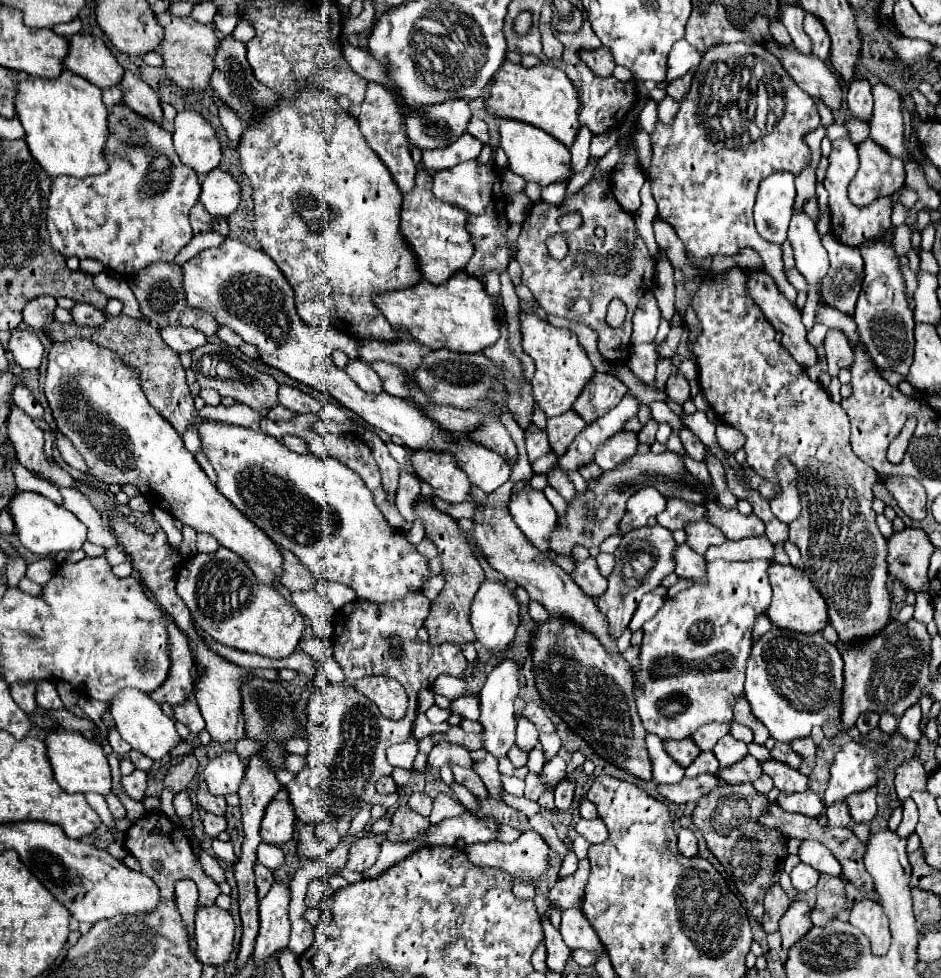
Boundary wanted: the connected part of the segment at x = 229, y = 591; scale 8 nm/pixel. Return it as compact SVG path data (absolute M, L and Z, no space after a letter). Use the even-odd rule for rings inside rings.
M220 547L216 553L196 553L186 559L178 571L176 593L190 609L194 623L214 641L232 649L284 659L302 639L302 615L276 587L260 583L250 567L226 547Z

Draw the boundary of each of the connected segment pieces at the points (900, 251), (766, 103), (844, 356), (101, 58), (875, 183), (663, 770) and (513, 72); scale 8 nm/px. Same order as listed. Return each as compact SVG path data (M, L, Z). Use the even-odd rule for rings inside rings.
M898 225L894 227L894 241L892 241L892 247L894 247L894 253L896 257L902 257L906 255L912 247L910 247L910 229L906 225Z
M732 43L728 47L728 51L722 49L708 49L702 55L702 61L698 65L698 69L694 71L694 79L692 79L692 87L686 93L686 97L682 101L678 101L678 113L674 117L674 121L670 125L664 125L662 121L656 123L654 131L652 131L652 163L650 163L650 185L652 185L652 195L658 203L658 213L664 215L664 219L674 227L676 235L680 237L680 241L684 243L686 251L692 253L696 259L706 259L706 257L714 257L714 255L736 255L738 251L752 247L756 253L760 253L762 261L764 261L764 271L772 275L772 279L780 281L786 279L782 267L782 249L776 243L768 243L764 239L760 239L760 235L754 229L752 223L752 207L754 207L754 199L758 193L758 185L762 179L770 177L772 173L778 171L786 171L792 175L800 175L802 169L806 169L812 161L810 157L810 147L806 145L804 137L814 131L818 127L820 115L818 109L812 101L812 97L804 91L800 91L800 87L796 87L796 83L792 83L792 79L788 79L788 73L780 67L780 61L764 51L764 47L756 45L756 43ZM724 67L724 77L718 77L718 69L722 71ZM708 75L708 85L722 85L720 91L714 91L714 107L716 111L724 111L722 99L716 97L716 93L722 95L722 91L730 91L730 81L738 79L742 81L742 87L750 89L750 97L758 101L758 109L756 109L756 117L744 119L744 127L746 127L746 135L748 139L734 139L734 143L724 143L724 129L714 129L710 127L710 103L706 107L704 113L700 113L700 81L702 77ZM770 109L774 111L776 119L770 119Z
M830 329L826 339L824 339L824 349L826 349L826 365L828 365L828 375L834 379L838 377L840 369L850 369L852 367L852 347L846 341L844 333L838 329Z
M84 33L68 37L68 55L64 59L64 67L102 89L120 85L124 73L104 41Z
M870 137L858 145L858 155L860 169L848 185L848 197L856 207L870 205L878 197L890 197L904 185L904 163Z
M646 735L646 751L652 761L652 781L676 783L684 777L684 767L672 763L672 757L662 747L662 739L656 739L656 735Z
M504 61L500 69L494 75L494 83L490 87L488 99L484 99L484 105L488 113L502 119L516 119L522 123L530 123L558 141L562 141L566 147L572 145L580 123L576 123L576 111L580 111L580 101L576 95L576 89L572 89L570 79L564 75L564 71L556 69L554 65L538 63L530 69L522 65L514 65L510 61Z

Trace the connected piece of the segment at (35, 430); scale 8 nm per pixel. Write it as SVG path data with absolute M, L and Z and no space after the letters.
M12 405L8 417L8 437L16 443L20 465L32 475L46 479L56 487L74 487L74 477L46 457L42 429L16 405Z

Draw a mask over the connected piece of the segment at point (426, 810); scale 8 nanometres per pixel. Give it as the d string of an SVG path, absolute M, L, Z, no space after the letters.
M412 793L406 803L412 811L416 811L422 817L428 817L432 811L432 799L426 793Z

